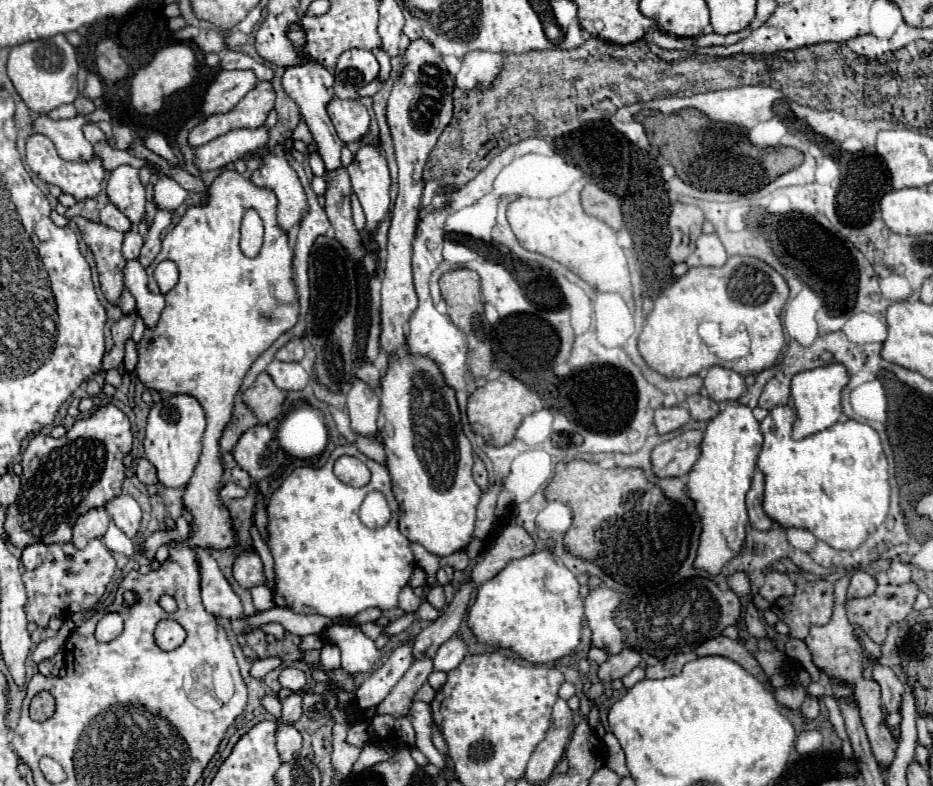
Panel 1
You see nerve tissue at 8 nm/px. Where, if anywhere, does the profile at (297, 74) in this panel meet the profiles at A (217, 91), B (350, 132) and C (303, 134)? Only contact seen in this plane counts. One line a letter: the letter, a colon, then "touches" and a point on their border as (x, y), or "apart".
A: apart
B: touches (332, 123)
C: touches (309, 129)

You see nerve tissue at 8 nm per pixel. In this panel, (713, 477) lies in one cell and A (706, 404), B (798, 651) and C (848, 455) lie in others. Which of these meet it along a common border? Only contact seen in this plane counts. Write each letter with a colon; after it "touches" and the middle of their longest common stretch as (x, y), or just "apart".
A: touches (716, 415)
B: apart
C: touches (762, 444)

